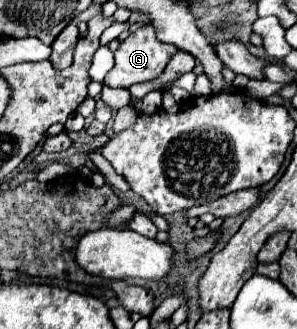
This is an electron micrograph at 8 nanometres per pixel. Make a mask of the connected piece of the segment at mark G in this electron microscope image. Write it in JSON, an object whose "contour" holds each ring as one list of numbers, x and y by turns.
{"contour":[[144,25,140,29,136,29,134,33,130,33,118,47,118,51,114,53,116,57,116,65,112,67,112,71,106,75,104,79,104,85,108,87,130,87,134,83,144,83,144,81,150,81,150,79,156,79,166,63,172,59,172,55,176,53,176,47,174,45,168,45,168,43,160,43,156,39,156,33,150,25]]}

